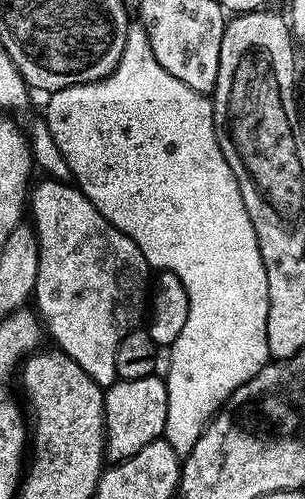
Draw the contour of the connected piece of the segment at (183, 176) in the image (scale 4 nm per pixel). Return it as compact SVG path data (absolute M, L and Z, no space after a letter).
M139 24L130 25L123 48L123 56L117 67L106 78L92 84L65 86L62 90L52 91L48 98L49 103L45 106L43 117L59 152L63 152L63 156L67 160L72 181L77 189L89 195L91 204L95 204L95 208L99 208L99 212L106 220L115 224L124 234L131 236L131 240L135 240L135 244L139 244L143 256L149 261L149 265L154 271L172 271L183 280L183 288L187 288L187 296L189 297L187 324L183 324L183 332L179 332L179 336L173 342L171 368L168 377L165 378L167 420L163 435L165 441L171 444L171 448L175 448L175 452L179 456L187 455L191 452L191 448L201 431L205 429L206 422L221 409L221 403L227 401L230 395L251 376L260 372L261 367L271 358L267 348L267 308L269 307L267 272L263 268L255 228L247 216L247 208L243 204L243 196L239 192L235 172L231 172L231 164L227 164L227 160L219 148L219 140L215 136L215 124L209 120L213 116L212 101L206 95L189 88L183 80L177 80L175 76L171 76L171 72L167 72L161 67L159 60L155 60L155 56L151 52L147 32Z

